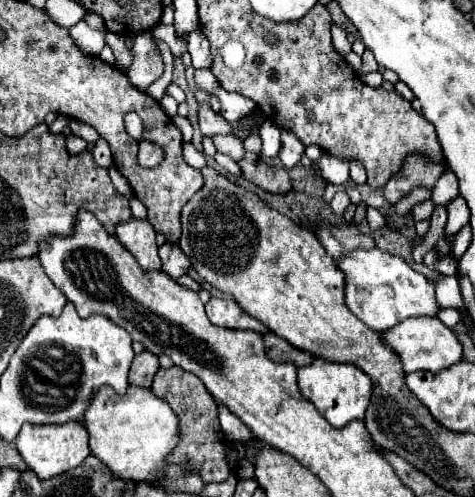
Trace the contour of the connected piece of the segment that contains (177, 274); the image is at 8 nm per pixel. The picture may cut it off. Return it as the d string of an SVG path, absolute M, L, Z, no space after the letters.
M164 243L160 247L160 259L162 259L162 271L168 277L172 277L174 281L178 281L182 275L186 275L188 269L192 267L190 259L182 253L182 249L178 245Z

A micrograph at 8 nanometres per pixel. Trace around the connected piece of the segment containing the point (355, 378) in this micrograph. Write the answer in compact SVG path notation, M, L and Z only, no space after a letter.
M314 359L310 367L298 369L298 387L302 395L316 405L316 409L332 423L334 427L344 427L354 419L364 419L364 413L370 403L372 383L364 371L352 365L340 363L324 363L322 359Z

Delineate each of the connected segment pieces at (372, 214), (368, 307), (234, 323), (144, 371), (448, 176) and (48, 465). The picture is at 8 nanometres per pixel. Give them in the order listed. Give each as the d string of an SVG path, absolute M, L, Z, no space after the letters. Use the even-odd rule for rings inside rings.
M368 207L368 211L366 211L366 219L368 219L368 225L370 225L370 229L380 229L380 227L384 227L384 215L378 211L378 209L374 209L374 207Z
M354 249L342 255L336 265L346 273L346 305L348 309L364 321L374 331L386 331L396 323L408 317L420 315L436 315L438 305L434 297L434 283L424 275L416 273L408 263L400 257L394 257L386 251L374 249Z
M212 297L206 303L206 315L218 327L252 329L252 331L258 331L262 335L268 331L268 327L264 323L260 323L260 321L252 319L248 313L244 313L232 297Z
M142 351L132 361L132 367L130 367L130 385L150 387L158 369L160 369L158 357L154 353L150 353L150 351Z
M446 171L432 189L432 201L436 205L448 205L456 195L458 195L456 175L452 175L452 171Z
M68 421L62 425L26 423L20 431L20 435L16 437L16 445L18 445L18 451L22 453L24 461L28 463L28 467L40 479L50 479L52 475L60 475L64 471L70 471L70 469L78 467L90 455L88 431L84 429L84 425L80 421Z

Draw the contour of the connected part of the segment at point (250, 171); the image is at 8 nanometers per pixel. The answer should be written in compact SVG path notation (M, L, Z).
M246 153L246 155L238 161L238 167L240 167L240 173L242 173L242 177L244 177L246 181L258 185L258 187L264 189L266 193L286 195L286 193L292 191L290 177L288 177L286 169L264 163L260 155Z

